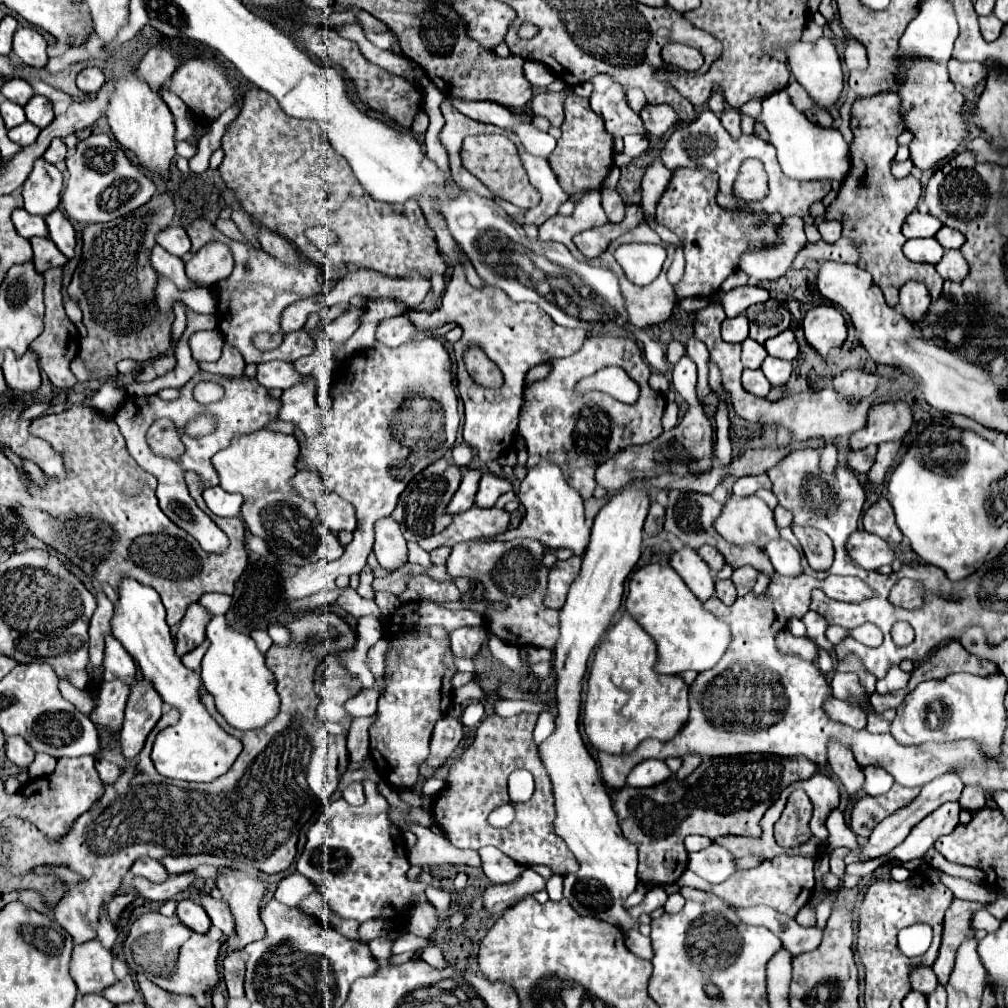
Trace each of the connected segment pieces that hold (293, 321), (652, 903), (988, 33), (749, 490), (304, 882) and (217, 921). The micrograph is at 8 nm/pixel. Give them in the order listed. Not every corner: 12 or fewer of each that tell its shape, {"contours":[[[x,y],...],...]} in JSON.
{"contours":[[[325,295],[289,305],[281,315],[285,334],[304,327],[311,311],[325,309]],[[661,887],[645,895],[643,903],[631,907],[635,919],[641,913],[651,913],[657,907],[663,907],[667,901]],[[993,15],[979,17],[985,41],[995,41],[1003,23]],[[767,475],[739,477],[733,495],[747,497],[771,489]],[[301,873],[279,881],[275,899],[287,907],[313,891],[313,883]],[[209,895],[195,899],[215,927],[227,937],[235,935],[235,921],[225,901]]]}

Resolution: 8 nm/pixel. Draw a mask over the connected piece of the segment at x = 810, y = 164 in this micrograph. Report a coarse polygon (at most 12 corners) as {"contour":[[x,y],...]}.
{"contour":[[787,91],[759,119],[787,177],[843,181],[849,145],[811,123]]}

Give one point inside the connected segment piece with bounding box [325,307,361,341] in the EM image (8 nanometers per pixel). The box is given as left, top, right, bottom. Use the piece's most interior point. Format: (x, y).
(343, 327)

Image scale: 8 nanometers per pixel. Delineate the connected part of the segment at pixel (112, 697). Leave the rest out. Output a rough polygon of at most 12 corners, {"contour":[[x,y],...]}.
{"contour":[[121,679],[101,685],[91,721],[119,731],[129,697]]}

